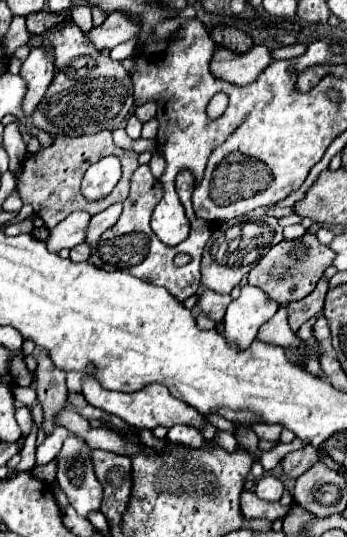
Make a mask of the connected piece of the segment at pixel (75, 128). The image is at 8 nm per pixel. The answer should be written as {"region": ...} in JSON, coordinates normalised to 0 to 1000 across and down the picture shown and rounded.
{"region":[[[207,41],[138,56],[121,86],[150,93],[156,145],[92,212],[92,235],[133,242],[150,253],[242,253],[340,238],[386,194],[380,149],[357,123],[317,104],[294,104]]]}

